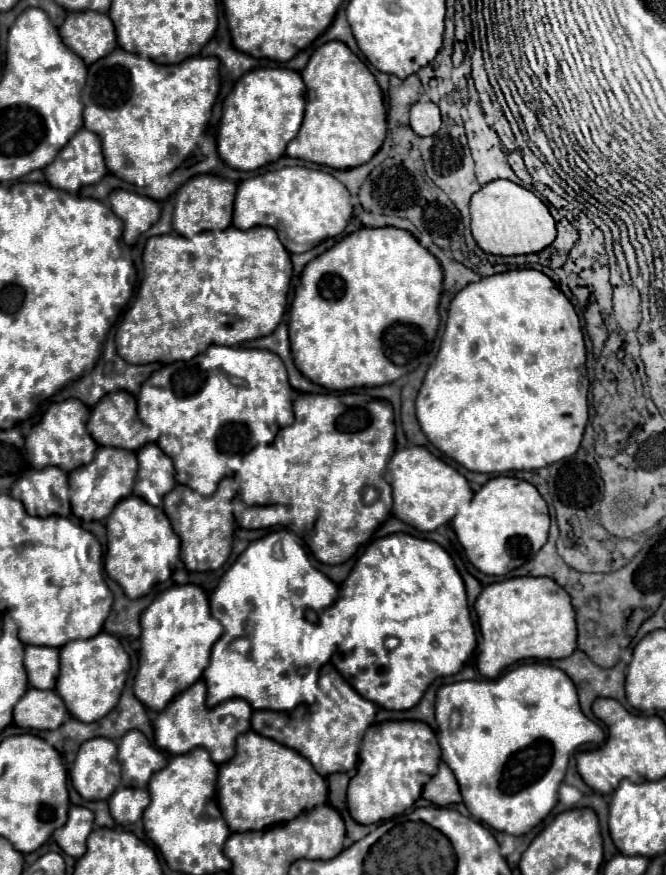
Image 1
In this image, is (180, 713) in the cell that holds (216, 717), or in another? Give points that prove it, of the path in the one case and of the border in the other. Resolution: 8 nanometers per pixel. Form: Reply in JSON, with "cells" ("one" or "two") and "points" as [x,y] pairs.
{"cells":"one","points":[[198,716]]}

